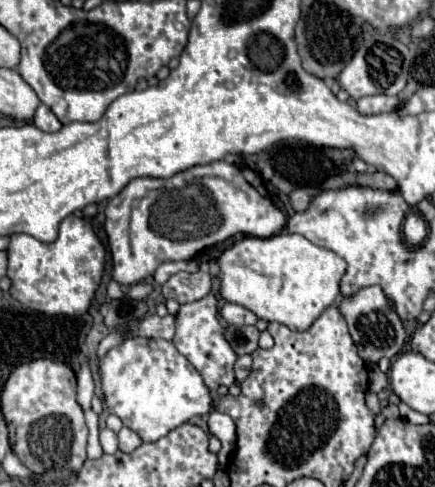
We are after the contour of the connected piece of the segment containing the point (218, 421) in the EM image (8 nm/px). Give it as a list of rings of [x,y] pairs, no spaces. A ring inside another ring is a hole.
[[[212,411],[208,417],[208,431],[220,439],[222,449],[218,451],[218,463],[226,465],[226,461],[230,459],[232,451],[234,451],[234,443],[236,443],[236,425],[234,421],[220,411]]]

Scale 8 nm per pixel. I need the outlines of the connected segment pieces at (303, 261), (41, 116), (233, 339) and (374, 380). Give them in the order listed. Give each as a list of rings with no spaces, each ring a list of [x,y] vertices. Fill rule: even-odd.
[[[278,233],[270,239],[244,237],[218,257],[220,295],[258,315],[276,321],[292,331],[306,331],[310,325],[340,299],[340,279],[346,261],[336,253],[310,243],[302,235]]]
[[[40,105],[36,115],[34,115],[34,121],[32,121],[38,129],[42,131],[48,131],[48,133],[54,133],[54,131],[60,131],[62,123],[58,121],[58,117],[46,107],[46,105]]]
[[[222,323],[222,327],[224,327],[224,339],[230,343],[230,347],[234,349],[236,355],[246,355],[246,353],[252,353],[254,349],[258,349],[260,331],[254,325],[238,327],[238,325]]]
[[[378,365],[370,367],[370,389],[374,393],[380,393],[382,389],[388,389],[388,377],[386,377],[386,373],[382,373],[378,369]]]

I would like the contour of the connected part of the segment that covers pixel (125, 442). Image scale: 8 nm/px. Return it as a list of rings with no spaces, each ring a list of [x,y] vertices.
[[[122,427],[122,431],[118,433],[118,439],[120,439],[120,451],[124,453],[132,453],[136,447],[142,445],[142,439],[128,427]]]

